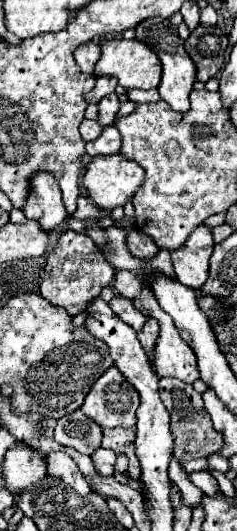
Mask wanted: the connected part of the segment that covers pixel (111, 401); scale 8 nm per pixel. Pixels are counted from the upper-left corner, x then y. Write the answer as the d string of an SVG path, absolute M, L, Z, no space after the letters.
M110 367L86 395L80 407L102 429L136 427L136 409L140 405L138 391L124 379L118 367Z

